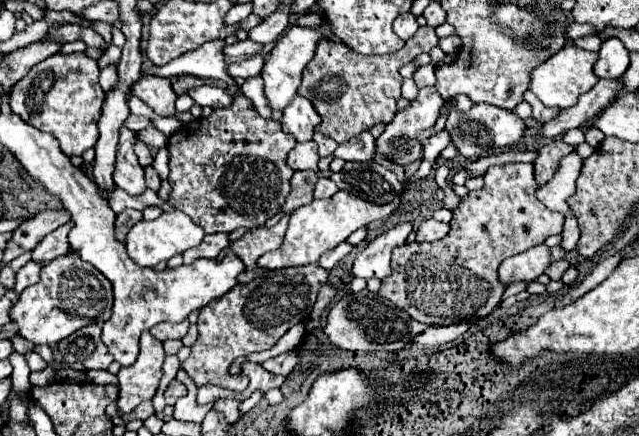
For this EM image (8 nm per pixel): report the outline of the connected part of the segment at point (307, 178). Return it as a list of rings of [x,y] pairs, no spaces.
[[[302,170],[302,172],[294,172],[290,184],[292,184],[292,190],[286,198],[286,202],[282,204],[282,208],[265,222],[266,227],[272,227],[274,224],[280,222],[280,218],[284,214],[292,214],[298,206],[304,206],[304,204],[310,204],[312,202],[312,192],[314,192],[314,184],[316,184],[318,176],[314,170]]]

